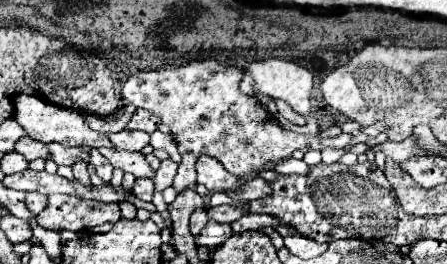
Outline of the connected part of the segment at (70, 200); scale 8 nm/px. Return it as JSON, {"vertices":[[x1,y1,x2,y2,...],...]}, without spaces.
{"vertices":[[55,193,49,197,47,207,37,215,37,221,43,229,71,229,83,231,105,221,117,223,121,211,117,205,103,205,99,201,83,201,71,195]]}

